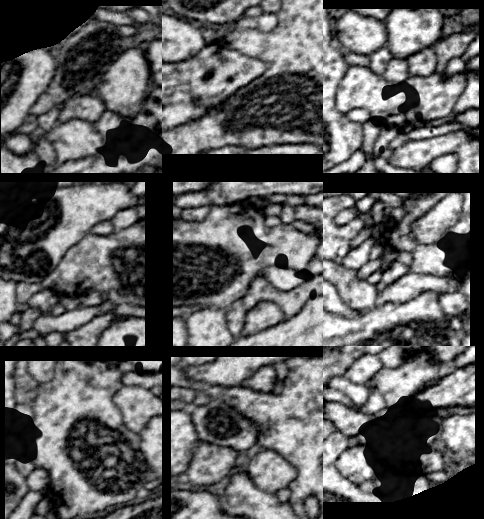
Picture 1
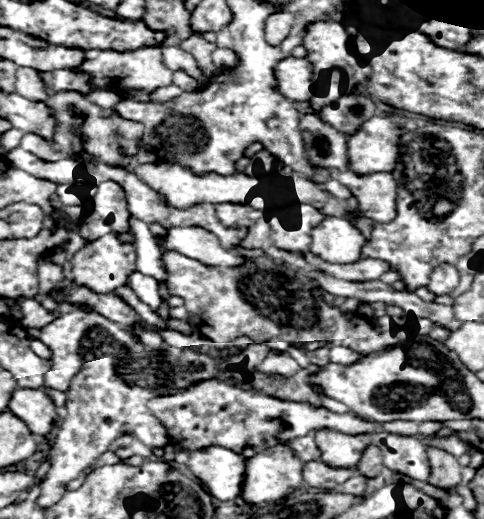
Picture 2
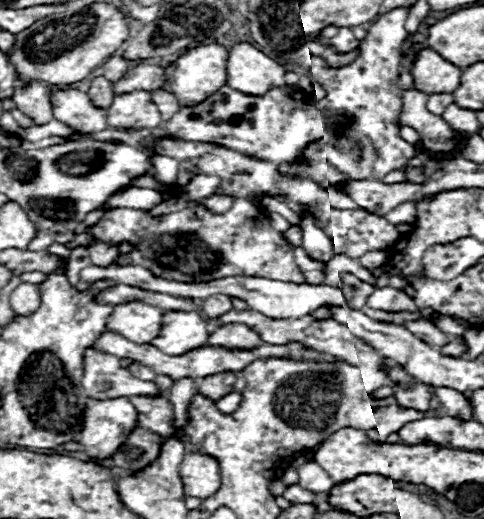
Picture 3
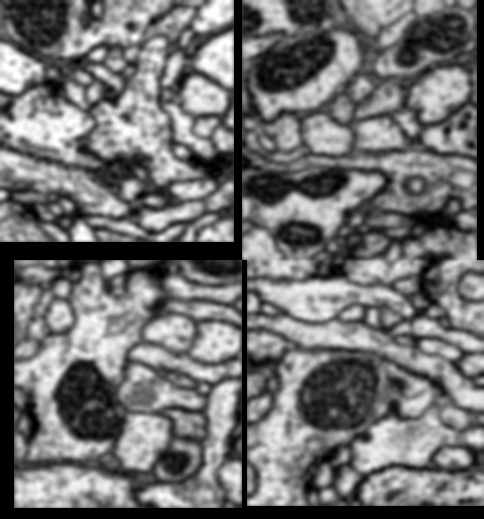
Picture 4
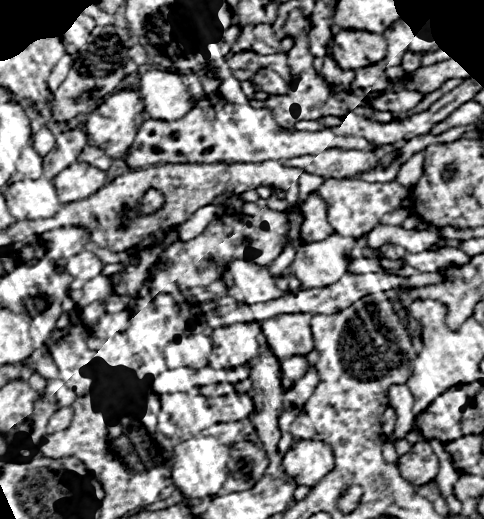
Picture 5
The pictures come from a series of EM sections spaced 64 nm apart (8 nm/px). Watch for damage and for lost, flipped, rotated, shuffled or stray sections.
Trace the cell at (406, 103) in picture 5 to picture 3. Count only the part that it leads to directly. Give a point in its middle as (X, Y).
(356, 127)

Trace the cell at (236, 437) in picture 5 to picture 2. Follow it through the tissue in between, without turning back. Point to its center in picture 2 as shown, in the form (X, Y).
(325, 147)

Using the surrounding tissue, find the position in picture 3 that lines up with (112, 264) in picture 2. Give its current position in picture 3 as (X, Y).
(346, 231)

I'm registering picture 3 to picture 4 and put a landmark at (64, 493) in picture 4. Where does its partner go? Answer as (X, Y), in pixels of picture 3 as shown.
(22, 481)

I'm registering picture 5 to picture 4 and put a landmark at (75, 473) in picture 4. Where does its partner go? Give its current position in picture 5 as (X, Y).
(150, 515)

